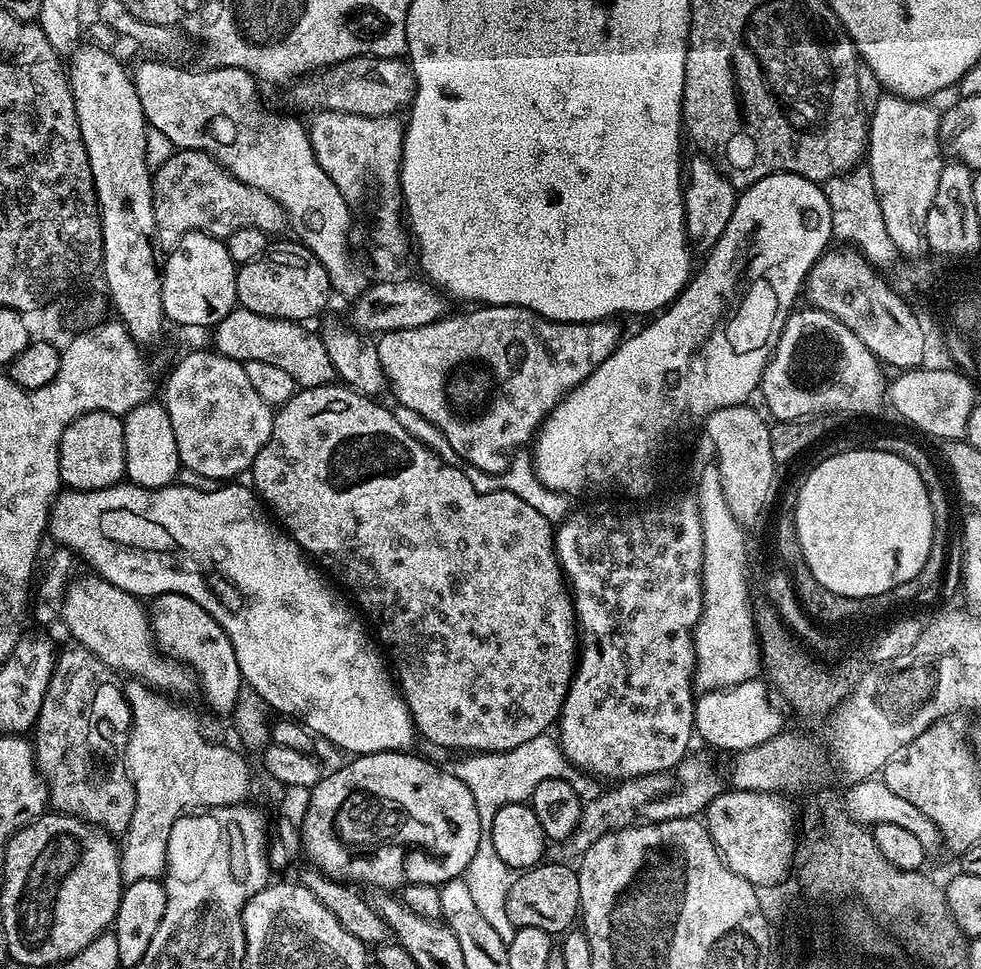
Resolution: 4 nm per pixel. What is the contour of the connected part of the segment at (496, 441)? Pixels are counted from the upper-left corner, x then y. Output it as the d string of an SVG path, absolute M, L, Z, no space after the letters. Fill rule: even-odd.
M509 304L480 306L475 310L477 312L464 312L461 316L448 314L435 320L433 324L418 326L414 330L394 330L383 333L375 341L375 346L378 350L378 358L384 371L387 387L390 392L392 388L397 402L402 407L409 408L410 411L425 416L430 423L436 424L437 430L444 435L445 442L465 460L465 462L463 461L465 465L473 464L480 472L504 472L508 468L508 452L522 447L528 439L531 441L537 435L544 419L558 407L560 401L568 393L573 392L590 374L594 374L594 370L598 370L598 366L602 366L602 362L606 362L606 358L610 358L610 354L616 351L621 343L622 335L620 336L619 330L615 328L615 323L606 320L595 320L589 324L563 324L557 320L548 320L528 308L515 308ZM456 416L461 420L461 424L456 424Z

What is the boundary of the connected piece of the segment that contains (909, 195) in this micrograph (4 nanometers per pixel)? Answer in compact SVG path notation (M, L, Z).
M895 94L881 95L877 104L870 108L870 119L868 122L868 146L866 149L866 169L869 175L872 176L874 190L880 197L880 204L882 210L883 221L886 224L886 229L890 232L891 241L894 242L894 246L900 252L901 257L904 258L916 258L914 256L920 256L926 252L924 227L926 226L926 216L930 211L931 203L934 202L935 192L938 190L938 180L940 171L943 170L946 163L945 157L940 157L940 148L942 152L942 141L940 139L940 121L942 119L941 113L935 112L931 108L931 103L924 100L909 100L906 96L898 96Z

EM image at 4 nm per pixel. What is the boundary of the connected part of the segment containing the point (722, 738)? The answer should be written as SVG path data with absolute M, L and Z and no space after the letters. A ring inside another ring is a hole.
M763 679L746 681L743 686L704 692L698 700L695 727L698 736L708 744L714 744L718 748L726 748L730 754L744 752L750 748L753 742L769 741L774 735L772 719L776 712L768 705L768 696L764 693Z

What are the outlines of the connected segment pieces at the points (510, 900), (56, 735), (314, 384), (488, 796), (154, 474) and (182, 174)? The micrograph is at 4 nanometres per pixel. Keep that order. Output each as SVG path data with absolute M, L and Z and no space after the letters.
M541 862L534 868L521 871L511 881L506 898L506 914L518 928L541 928L549 934L564 934L577 923L580 916L580 891L578 890L577 869L564 864Z
M75 642L69 645L56 657L52 682L48 685L40 717L34 725L36 770L48 788L48 803L57 813L74 816L109 834L124 834L128 831L136 805L136 787L132 784L126 763L128 734L132 730L132 706L128 703L125 689L120 689L111 680L113 669L103 664L89 648Z
M237 306L216 324L211 333L211 347L220 356L239 360L241 364L251 360L270 362L270 366L286 370L286 374L290 374L300 388L317 388L333 379L332 363L323 339L304 328L307 327L295 320L275 320Z
M544 733L530 742L514 747L508 752L473 753L452 768L456 775L474 798L475 809L478 810L480 828L486 828L493 822L494 816L504 805L519 804L529 801L538 783L552 777L575 779L578 772L571 761L562 752L557 739Z
M149 398L143 404L134 406L128 415L123 417L124 445L126 446L125 477L131 483L143 488L167 488L182 472L178 446L174 438L174 426L170 426L168 411L163 403Z
M203 150L173 151L167 162L155 169L152 206L156 227L154 240L164 250L175 248L183 236L192 232L227 238L243 228L257 228L269 234L286 228L284 211L274 198L260 188L234 178L215 155Z

